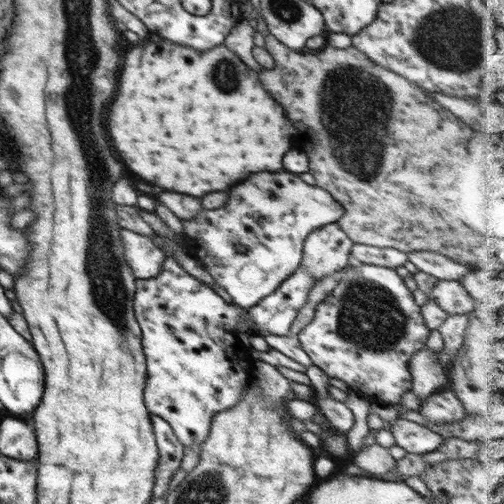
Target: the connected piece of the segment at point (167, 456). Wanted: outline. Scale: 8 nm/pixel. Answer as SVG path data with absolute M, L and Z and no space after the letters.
M150 414L155 440L159 449L159 462L155 471L153 497L165 497L169 492L168 484L181 468L184 446L176 439L174 431L164 418Z

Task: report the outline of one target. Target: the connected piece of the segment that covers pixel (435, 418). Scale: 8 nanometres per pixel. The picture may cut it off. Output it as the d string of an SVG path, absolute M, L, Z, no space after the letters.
M448 388L432 393L426 401L421 403L418 411L434 427L452 424L452 422L456 424L467 414L464 404Z

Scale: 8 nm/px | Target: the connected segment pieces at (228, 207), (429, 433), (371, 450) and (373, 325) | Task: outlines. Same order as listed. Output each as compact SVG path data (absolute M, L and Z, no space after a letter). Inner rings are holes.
M262 172L262 174L250 174L242 184L234 186L234 188L230 190L230 194L228 194L228 202L226 202L222 208L218 208L218 210L202 210L200 214L196 214L196 216L190 219L182 219L181 224L183 227L183 236L185 237L188 247L201 261L203 268L210 273L210 276L212 276L215 282L220 284L223 290L230 294L230 298L232 298L232 302L235 305L249 309L250 307L256 306L262 298L266 298L266 296L272 294L282 282L300 267L303 244L306 237L310 235L310 232L313 232L322 226L336 223L342 214L344 214L342 208L343 206L339 202L336 202L336 199L329 192L326 192L322 187L307 184L302 181L297 174L290 174L290 172L282 172L282 174L278 174L278 172ZM236 246L246 246L246 250L240 252Z
M400 416L391 424L389 431L394 435L395 445L406 450L406 453L424 455L433 452L444 440L438 432L416 422L402 419Z
M376 443L362 448L354 456L353 464L358 466L360 471L362 471L361 477L381 479L388 472L394 471L397 461L392 458L387 448L383 448Z
M354 262L346 268L334 290L316 305L313 320L297 336L313 364L330 378L343 380L351 392L357 392L370 403L394 406L412 388L410 357L425 346L430 331L425 325L421 307L414 302L413 293L394 268Z

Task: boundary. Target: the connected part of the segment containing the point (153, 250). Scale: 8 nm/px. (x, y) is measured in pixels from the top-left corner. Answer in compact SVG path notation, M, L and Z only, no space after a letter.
M121 230L124 257L137 279L154 278L162 272L166 253L154 244L152 237Z

